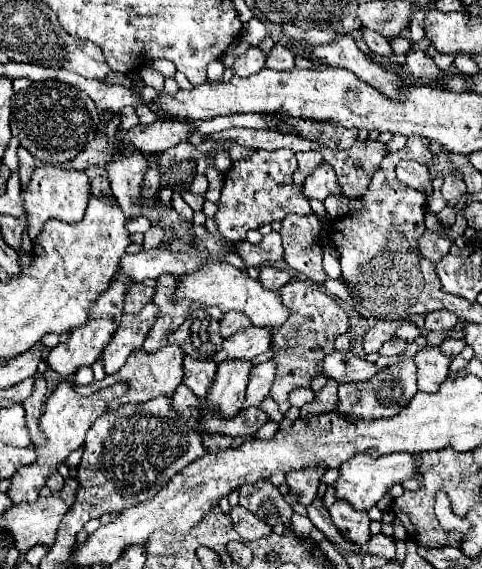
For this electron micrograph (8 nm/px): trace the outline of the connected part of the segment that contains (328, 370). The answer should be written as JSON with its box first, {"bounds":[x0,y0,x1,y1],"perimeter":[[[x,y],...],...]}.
{"bounds":[323,351,377,383],"perimeter":[[[345,351],[345,353],[331,353],[327,361],[323,361],[323,375],[335,379],[337,383],[355,383],[355,381],[369,381],[377,375],[377,365]]]}

